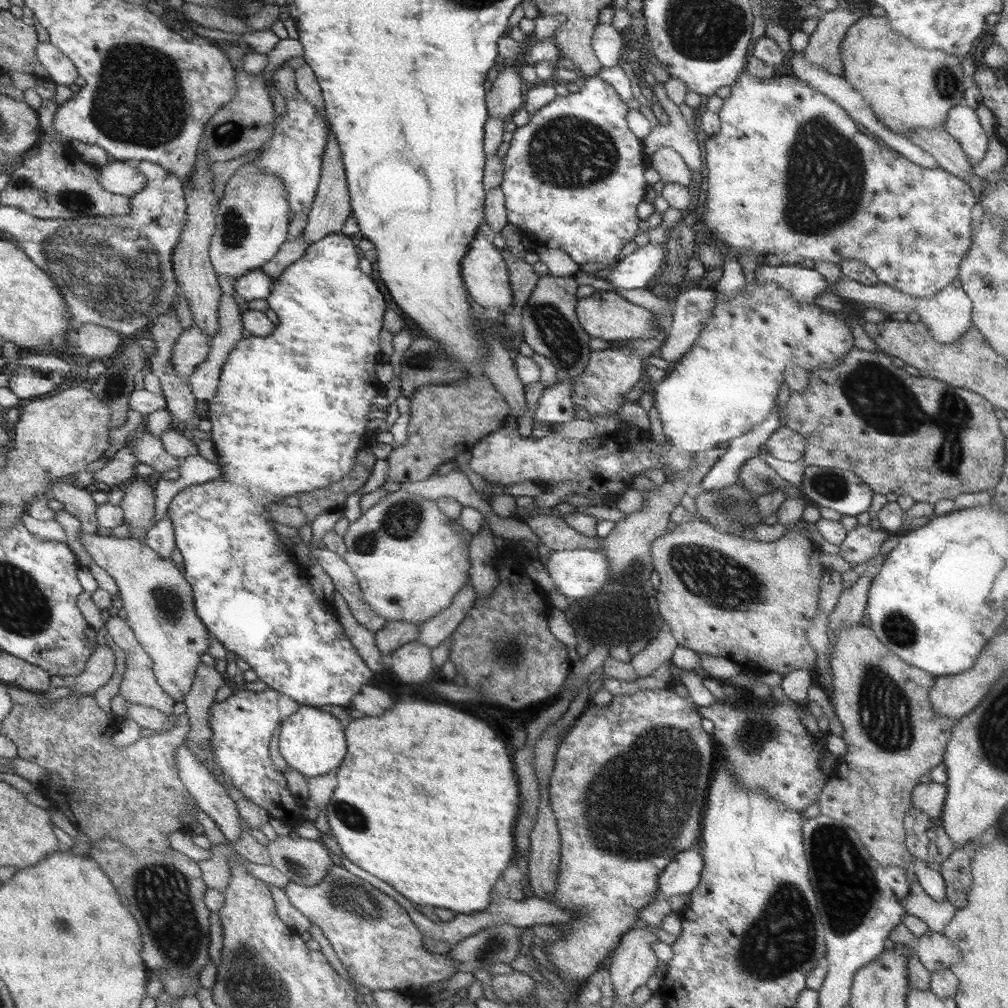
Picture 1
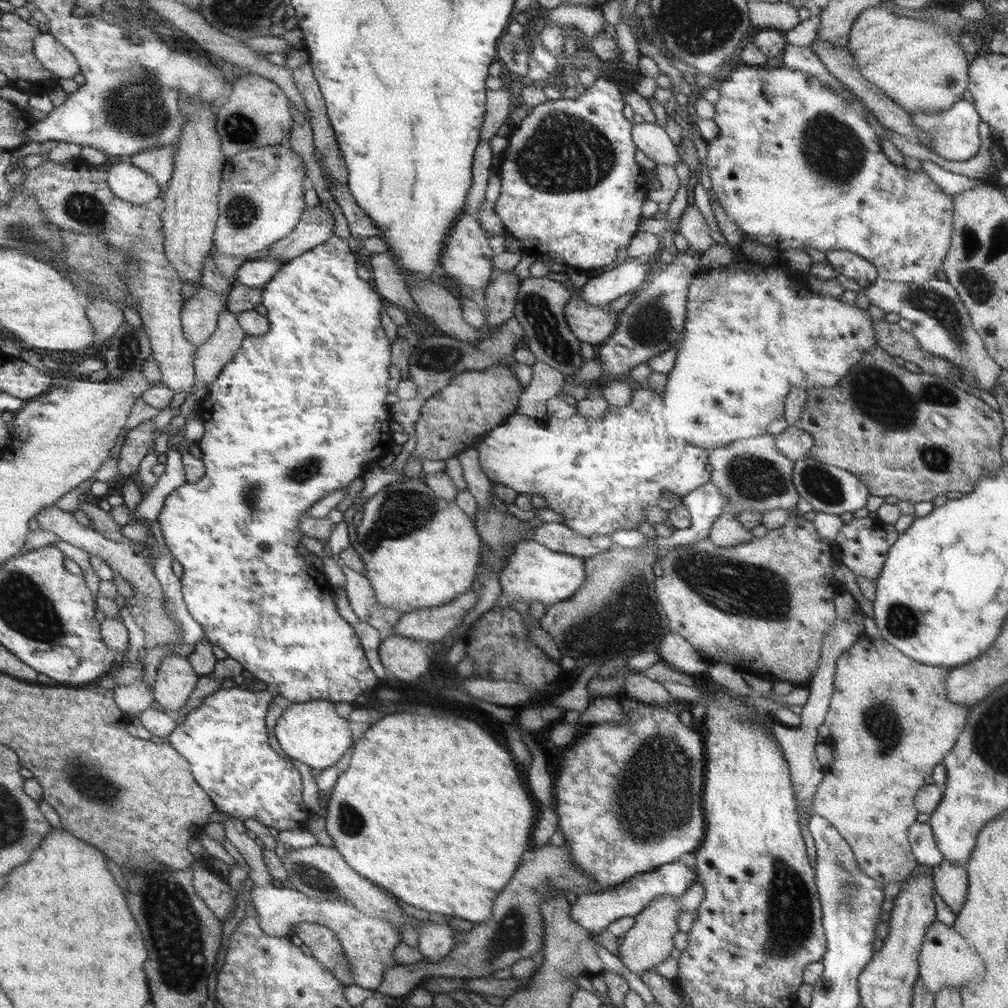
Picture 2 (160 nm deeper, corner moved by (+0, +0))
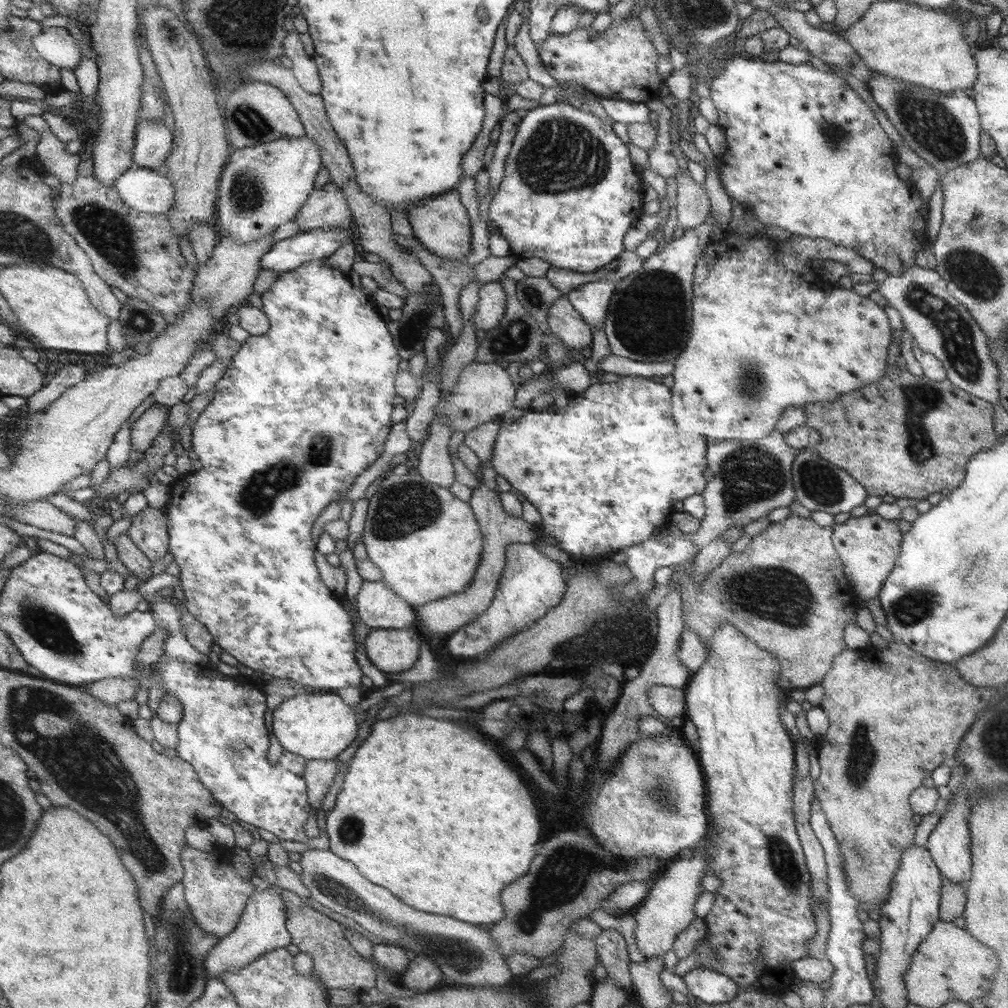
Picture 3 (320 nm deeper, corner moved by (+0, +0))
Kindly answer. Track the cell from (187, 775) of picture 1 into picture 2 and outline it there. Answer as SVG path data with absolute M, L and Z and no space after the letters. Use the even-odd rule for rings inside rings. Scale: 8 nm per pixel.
M229 816L220 824L225 830L224 837L239 851L241 858L249 867L248 878L253 887L246 894L250 896L250 903L255 909L258 925L263 934L277 938L289 937L289 928L302 922L317 923L329 927L338 936L344 950L343 954L346 954L347 962L350 963L354 984L372 991L379 984L382 972L387 967L401 965L396 964L395 959L391 957L391 954L394 953L394 946L401 943L401 933L394 926L380 918L373 918L359 912L346 900L309 898L297 890L278 885L268 873L262 857L262 848L255 843L254 839L245 835L246 829L241 820Z

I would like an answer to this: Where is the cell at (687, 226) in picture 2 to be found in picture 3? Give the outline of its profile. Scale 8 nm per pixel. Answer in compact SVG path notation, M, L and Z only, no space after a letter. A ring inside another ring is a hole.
M679 169L674 177L676 180L676 228L686 231L703 224L705 218L710 215L708 194L702 184L697 184L691 178L688 171Z

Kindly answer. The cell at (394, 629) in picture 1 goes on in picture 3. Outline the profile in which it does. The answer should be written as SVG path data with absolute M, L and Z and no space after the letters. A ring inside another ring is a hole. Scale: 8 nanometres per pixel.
M478 483L473 488L470 499L470 507L478 519L480 531L484 536L482 556L476 569L476 574L470 584L461 593L447 595L445 598L437 599L427 604L414 607L417 624L423 632L438 632L449 635L455 632L461 625L472 621L479 616L489 605L499 580L500 572L504 567L504 546L507 543L532 543L536 540L538 527L525 522L521 518L513 518L502 509L498 492Z

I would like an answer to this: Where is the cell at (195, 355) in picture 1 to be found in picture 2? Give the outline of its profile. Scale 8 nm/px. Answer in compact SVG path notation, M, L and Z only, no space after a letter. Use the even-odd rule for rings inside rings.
M199 287L184 301L181 312L183 338L198 348L209 340L218 326L218 316L226 308L228 298Z

